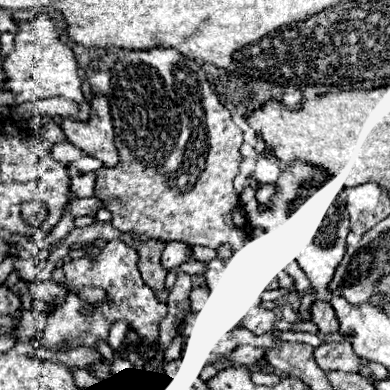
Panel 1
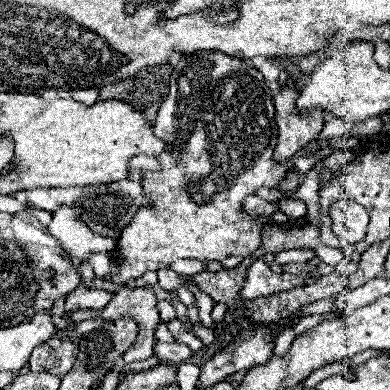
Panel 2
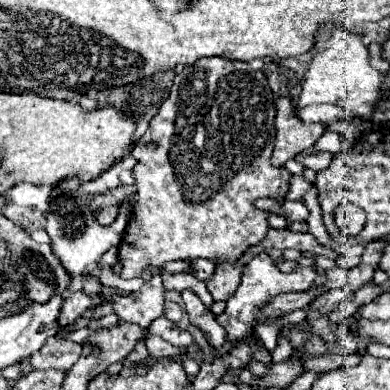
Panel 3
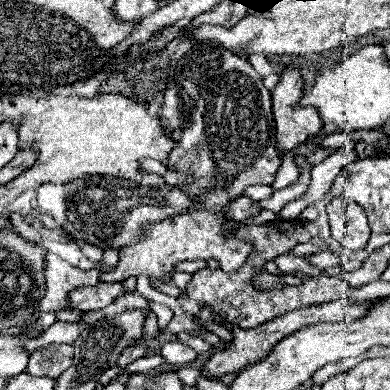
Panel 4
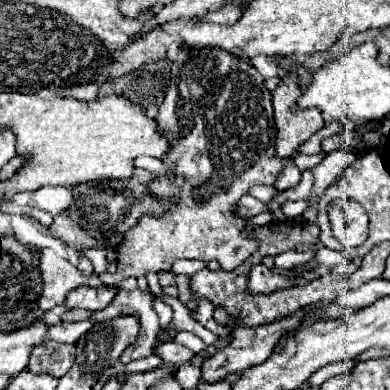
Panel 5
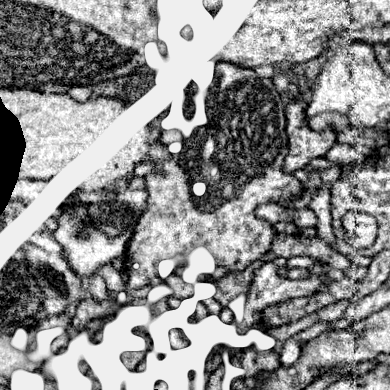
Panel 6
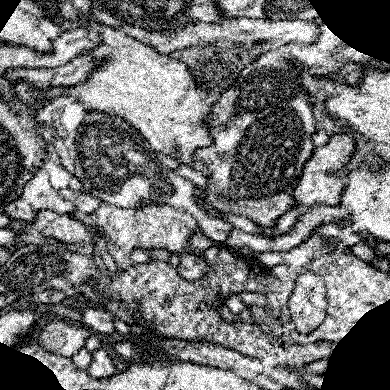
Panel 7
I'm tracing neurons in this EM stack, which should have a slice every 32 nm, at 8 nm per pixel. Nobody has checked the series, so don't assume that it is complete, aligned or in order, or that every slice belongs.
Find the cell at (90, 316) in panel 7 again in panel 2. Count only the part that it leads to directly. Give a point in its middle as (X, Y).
(170, 353)

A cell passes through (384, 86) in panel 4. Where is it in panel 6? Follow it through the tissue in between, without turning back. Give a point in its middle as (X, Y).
(353, 84)

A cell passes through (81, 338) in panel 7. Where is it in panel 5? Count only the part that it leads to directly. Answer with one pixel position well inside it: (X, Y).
(168, 389)

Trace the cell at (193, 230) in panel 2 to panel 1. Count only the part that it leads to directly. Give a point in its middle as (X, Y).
(177, 174)

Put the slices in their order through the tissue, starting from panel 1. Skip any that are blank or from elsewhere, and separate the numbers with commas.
1, 3, 6, 2, 5, 4, 7

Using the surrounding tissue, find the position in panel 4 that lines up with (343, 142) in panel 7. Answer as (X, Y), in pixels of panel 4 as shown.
(291, 71)

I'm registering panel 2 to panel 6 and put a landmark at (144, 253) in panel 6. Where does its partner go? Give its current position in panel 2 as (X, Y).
(137, 247)

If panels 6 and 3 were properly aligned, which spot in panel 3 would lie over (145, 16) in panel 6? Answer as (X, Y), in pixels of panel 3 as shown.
(150, 20)

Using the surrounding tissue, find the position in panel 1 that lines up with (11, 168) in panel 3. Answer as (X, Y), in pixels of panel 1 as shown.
(380, 169)

